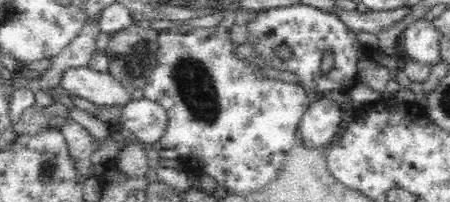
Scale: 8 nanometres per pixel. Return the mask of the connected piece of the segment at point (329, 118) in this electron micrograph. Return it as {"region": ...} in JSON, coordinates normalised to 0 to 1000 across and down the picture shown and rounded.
{"region":[[[724,485],[689,520],[671,574],[662,649],[662,703],[671,738],[689,748],[727,733],[753,634],[762,559],[747,505]]]}

